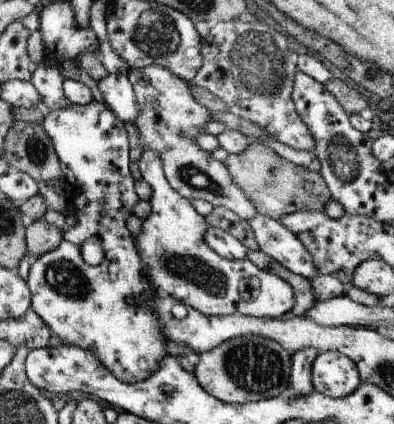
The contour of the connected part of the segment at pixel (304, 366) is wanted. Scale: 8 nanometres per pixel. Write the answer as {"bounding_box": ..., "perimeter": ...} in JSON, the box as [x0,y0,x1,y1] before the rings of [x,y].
{"bounding_box":[287,348,319,396],"perimeter":[[[304,348],[292,354],[292,378],[287,395],[305,396],[315,390],[312,383],[312,364],[318,354],[319,350],[315,348]]]}

